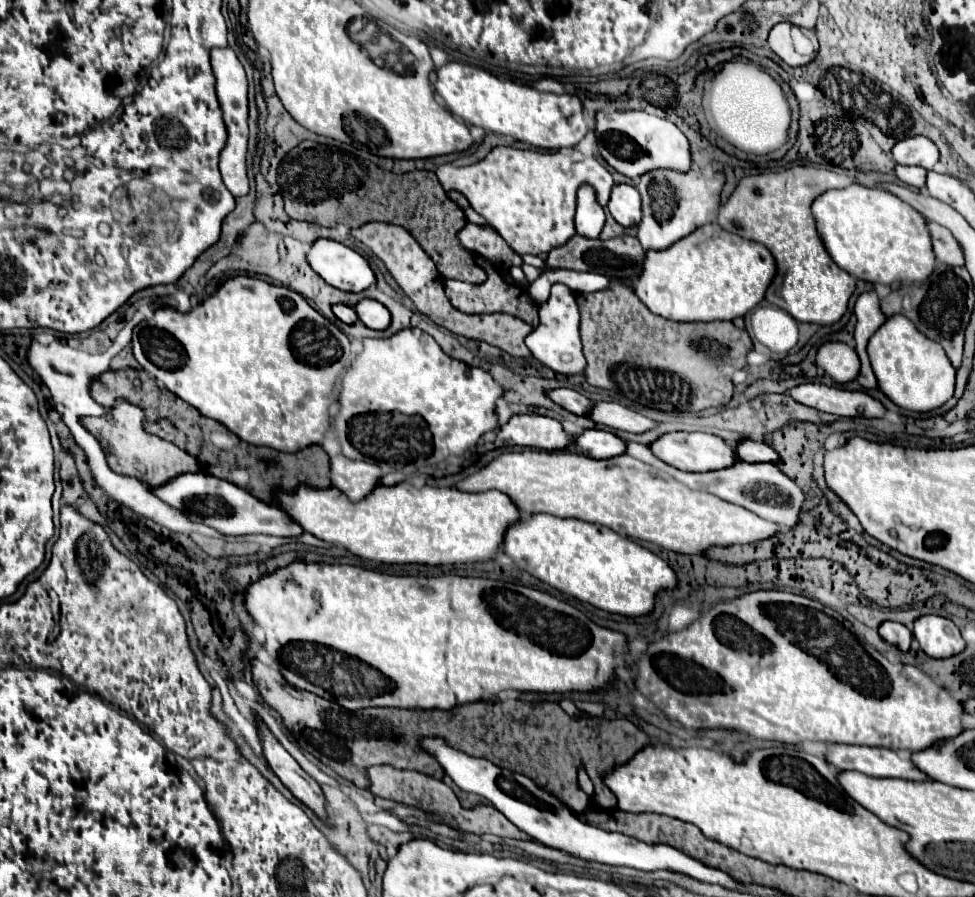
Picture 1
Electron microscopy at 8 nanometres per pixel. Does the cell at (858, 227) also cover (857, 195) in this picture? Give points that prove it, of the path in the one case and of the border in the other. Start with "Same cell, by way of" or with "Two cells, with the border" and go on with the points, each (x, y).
Same cell, by way of (855, 212)

